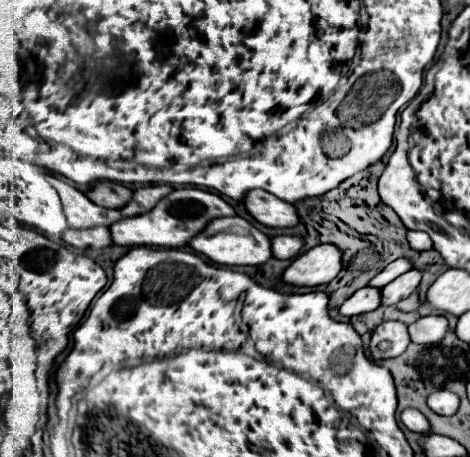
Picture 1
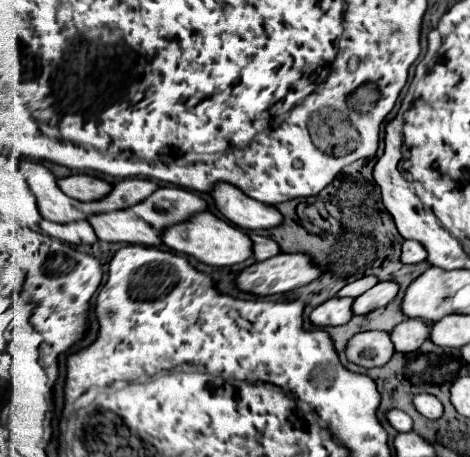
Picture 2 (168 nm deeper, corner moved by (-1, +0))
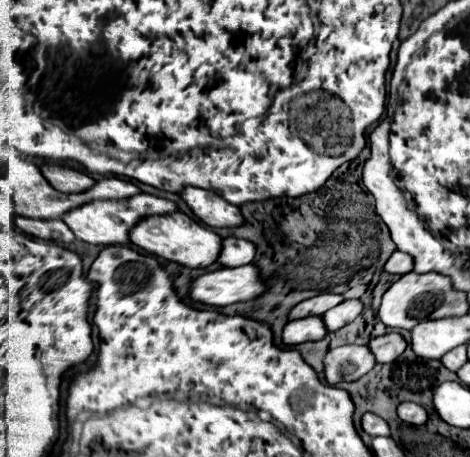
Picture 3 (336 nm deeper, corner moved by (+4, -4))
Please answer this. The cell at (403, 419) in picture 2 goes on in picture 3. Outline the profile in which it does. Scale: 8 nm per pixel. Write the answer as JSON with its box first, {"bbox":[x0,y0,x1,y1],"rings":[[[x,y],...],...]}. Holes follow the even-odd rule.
{"bbox":[362,412,390,436],"rings":[[[372,412],[362,416],[362,430],[370,436],[390,436],[388,424],[384,424],[384,420]]]}

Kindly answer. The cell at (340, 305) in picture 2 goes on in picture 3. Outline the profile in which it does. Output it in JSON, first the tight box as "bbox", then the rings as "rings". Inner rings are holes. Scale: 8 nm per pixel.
{"bbox":[282,316,326,346],"rings":[[[308,316],[300,320],[292,320],[282,330],[282,342],[286,346],[298,346],[302,342],[316,342],[326,336],[324,322],[320,316]]]}

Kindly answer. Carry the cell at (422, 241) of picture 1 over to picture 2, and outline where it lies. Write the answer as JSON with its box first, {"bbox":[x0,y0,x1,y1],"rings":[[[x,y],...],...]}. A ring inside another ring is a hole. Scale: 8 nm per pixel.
{"bbox":[401,240,427,264],"rings":[[[405,240],[403,242],[403,254],[401,260],[405,264],[417,264],[427,258],[427,250],[417,242],[417,240]]]}

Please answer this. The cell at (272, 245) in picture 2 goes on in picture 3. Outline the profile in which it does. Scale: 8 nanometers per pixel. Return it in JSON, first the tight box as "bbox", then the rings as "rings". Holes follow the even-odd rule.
{"bbox":[218,236,256,268],"rings":[[[230,236],[230,238],[222,240],[218,264],[226,266],[226,268],[244,266],[244,264],[250,264],[254,260],[254,254],[256,254],[256,246],[252,242]]]}

